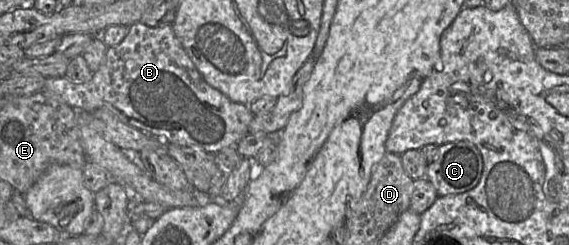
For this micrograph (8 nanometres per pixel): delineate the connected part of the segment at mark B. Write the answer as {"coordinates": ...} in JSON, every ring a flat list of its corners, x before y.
{"coordinates":[[141,22,132,24,121,43,107,48,104,61,89,82,76,83,65,76,50,77,46,78,44,91,59,97,75,110,93,112,105,108,122,122,165,143,197,146,212,154,227,147,235,147,249,134,249,125,254,116,249,105,231,101,204,80,176,37,173,25,149,27]]}

